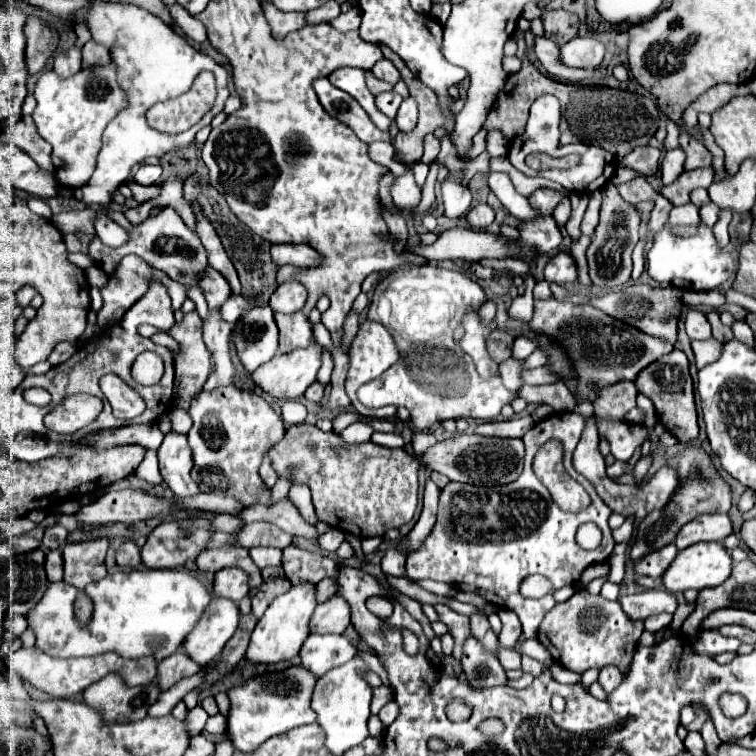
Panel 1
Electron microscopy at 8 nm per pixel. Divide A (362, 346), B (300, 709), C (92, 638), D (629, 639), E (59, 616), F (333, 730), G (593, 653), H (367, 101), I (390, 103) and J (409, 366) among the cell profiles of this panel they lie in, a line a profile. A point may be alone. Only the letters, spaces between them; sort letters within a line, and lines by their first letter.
A
B
C E
D G
F
H
I
J

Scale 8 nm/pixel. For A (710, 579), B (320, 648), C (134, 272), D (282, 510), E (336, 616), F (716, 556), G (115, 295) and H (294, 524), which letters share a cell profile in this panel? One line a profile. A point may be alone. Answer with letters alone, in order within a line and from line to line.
A F
B
C G
D H
E

